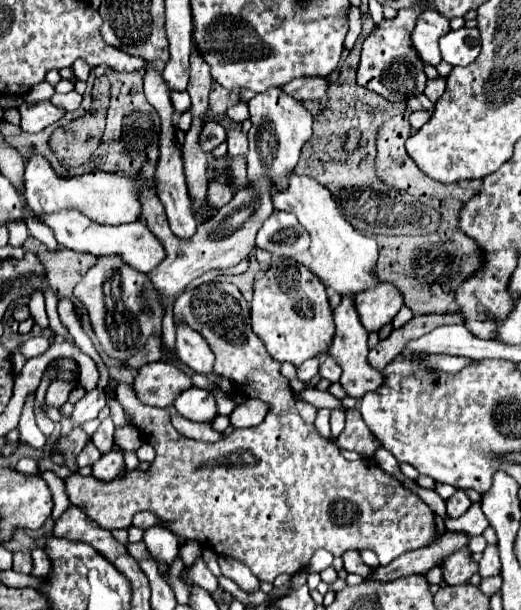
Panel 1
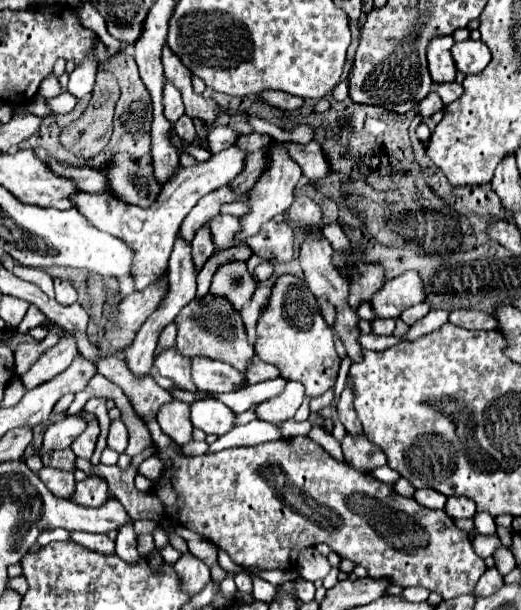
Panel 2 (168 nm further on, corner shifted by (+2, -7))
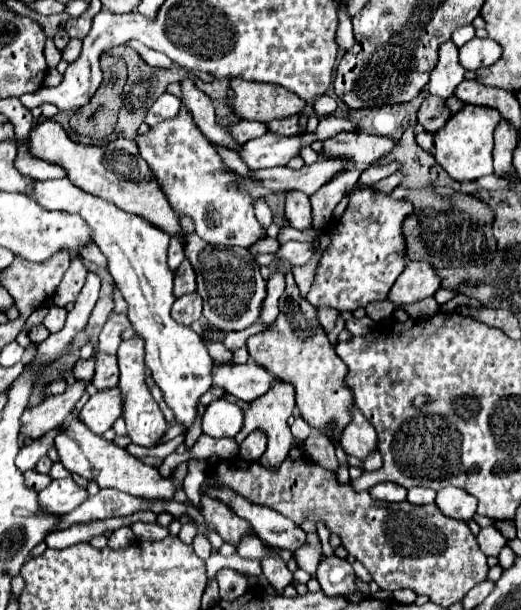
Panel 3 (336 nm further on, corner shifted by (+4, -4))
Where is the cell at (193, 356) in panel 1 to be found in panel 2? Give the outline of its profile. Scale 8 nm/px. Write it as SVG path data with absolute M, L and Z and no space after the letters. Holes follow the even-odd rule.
M192 358L192 380L202 392L236 392L248 386L244 372L210 358Z

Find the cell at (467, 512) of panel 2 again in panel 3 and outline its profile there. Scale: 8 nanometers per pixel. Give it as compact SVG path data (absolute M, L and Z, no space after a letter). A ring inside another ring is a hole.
M444 487L436 495L438 509L454 519L470 521L476 513L476 499L458 487Z

